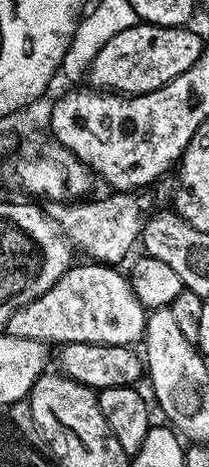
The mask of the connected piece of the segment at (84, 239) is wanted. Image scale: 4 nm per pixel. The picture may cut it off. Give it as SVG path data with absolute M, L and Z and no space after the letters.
M110 192L107 198L91 200L47 201L45 214L58 225L59 230L75 251L83 250L87 259L98 264L122 264L126 253L142 237L142 225L146 223L147 211L142 211L142 202L134 192Z

